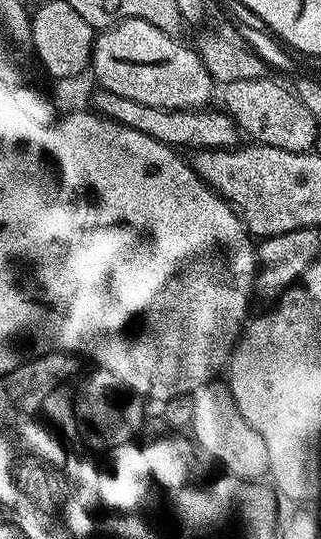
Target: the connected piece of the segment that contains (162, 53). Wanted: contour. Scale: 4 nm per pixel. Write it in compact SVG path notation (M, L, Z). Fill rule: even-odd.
M129 19L118 21L95 38L91 52L90 72L95 72L98 88L149 103L162 109L201 109L208 104L213 82L198 52L179 42L178 36L153 27L151 21Z

